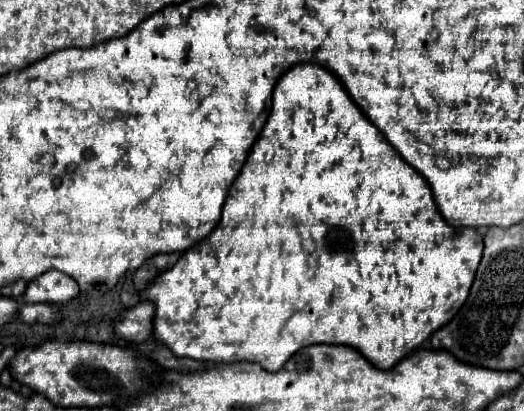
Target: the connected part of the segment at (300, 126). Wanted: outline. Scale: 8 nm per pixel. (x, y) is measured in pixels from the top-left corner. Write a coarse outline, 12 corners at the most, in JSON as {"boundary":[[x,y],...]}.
{"boundary":[[316,63],[140,299],[180,357],[392,369],[482,235]]}

